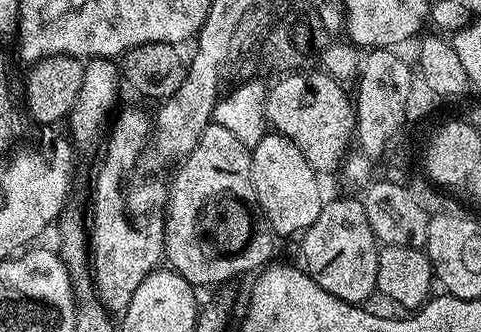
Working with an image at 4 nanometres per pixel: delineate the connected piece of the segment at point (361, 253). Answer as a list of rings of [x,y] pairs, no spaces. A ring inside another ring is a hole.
[[[361,198],[358,199],[330,199],[322,204],[319,217],[305,231],[301,232],[302,259],[306,274],[311,275],[317,283],[328,293],[340,297],[340,301],[365,304],[366,298],[376,291],[376,265],[378,264],[378,252],[380,244],[375,239],[372,229],[368,225],[366,205]]]

